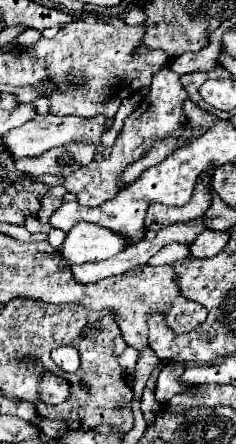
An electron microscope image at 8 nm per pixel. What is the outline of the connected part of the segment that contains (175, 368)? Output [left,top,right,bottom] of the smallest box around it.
[155,363,187,403]

